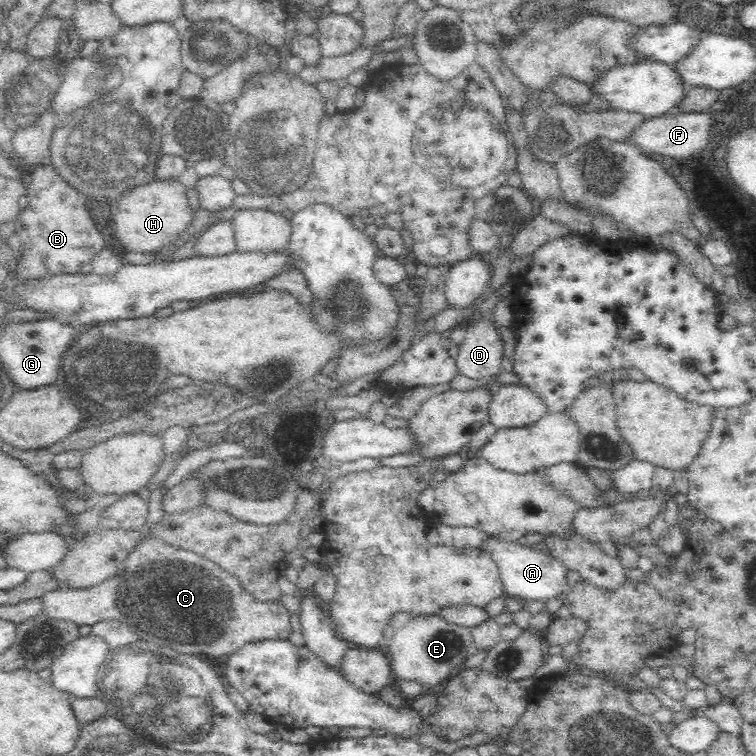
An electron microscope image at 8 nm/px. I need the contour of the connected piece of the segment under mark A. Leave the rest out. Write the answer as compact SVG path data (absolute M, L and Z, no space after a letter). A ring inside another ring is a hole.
M486 535L483 537L480 549L488 552L494 559L499 568L500 578L503 582L504 592L520 601L540 601L541 599L556 598L561 593L568 593L571 588L567 583L567 568L562 561L554 558L549 552L534 550L527 542L526 545L518 544L517 541L504 540L494 535Z

